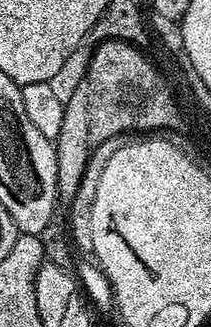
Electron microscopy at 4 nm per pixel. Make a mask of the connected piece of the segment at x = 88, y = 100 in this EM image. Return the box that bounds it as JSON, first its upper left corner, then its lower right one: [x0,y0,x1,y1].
[53,39,178,208]

